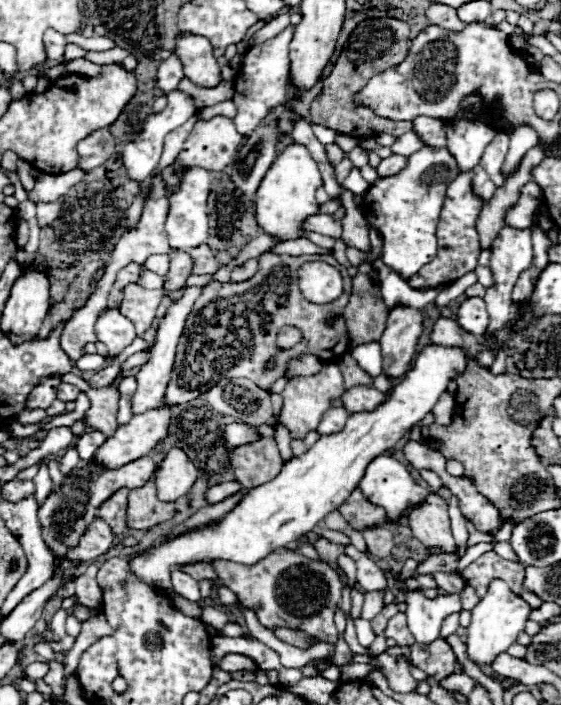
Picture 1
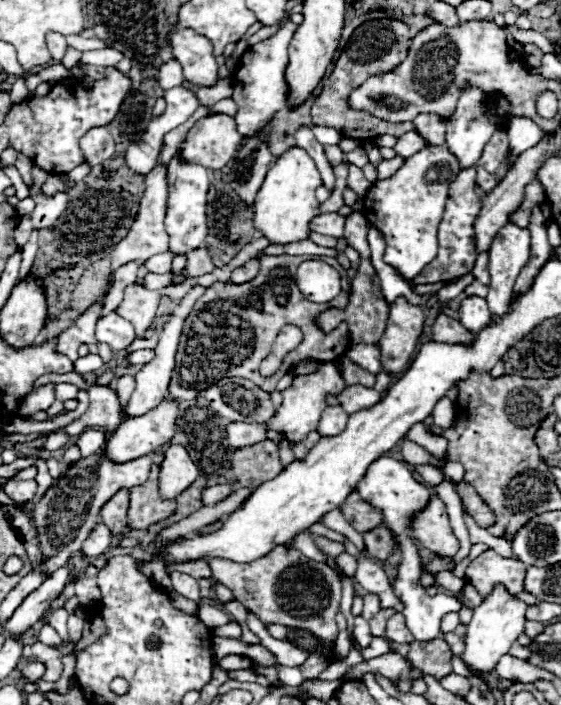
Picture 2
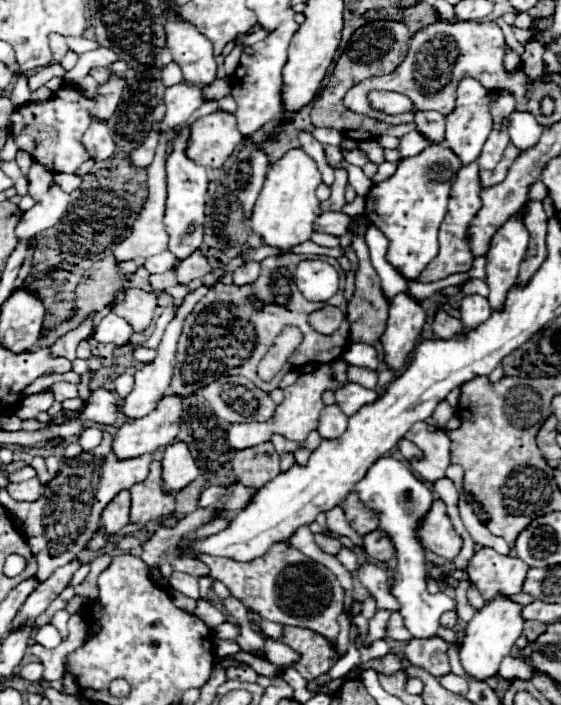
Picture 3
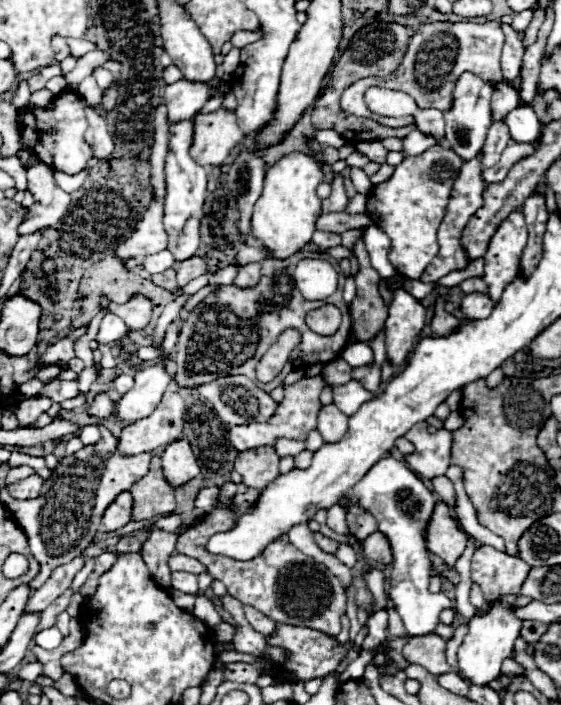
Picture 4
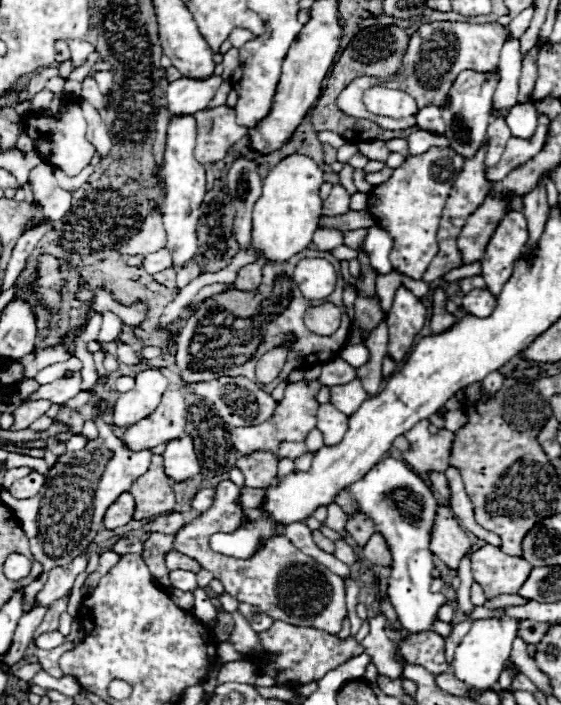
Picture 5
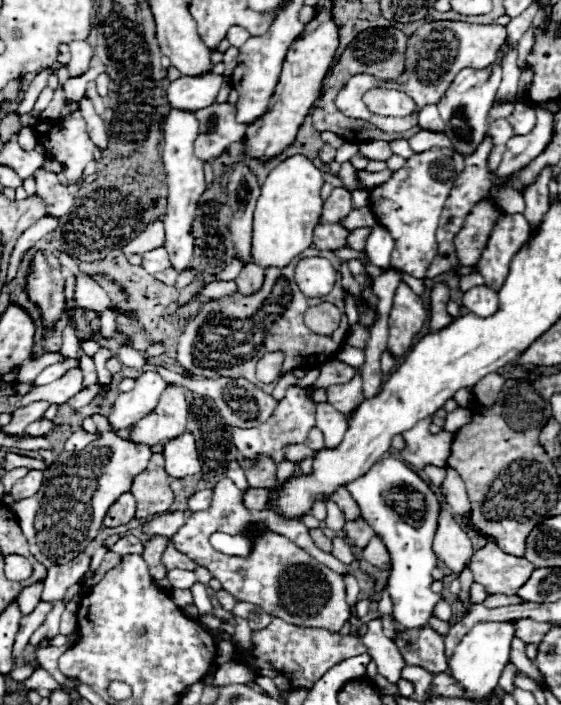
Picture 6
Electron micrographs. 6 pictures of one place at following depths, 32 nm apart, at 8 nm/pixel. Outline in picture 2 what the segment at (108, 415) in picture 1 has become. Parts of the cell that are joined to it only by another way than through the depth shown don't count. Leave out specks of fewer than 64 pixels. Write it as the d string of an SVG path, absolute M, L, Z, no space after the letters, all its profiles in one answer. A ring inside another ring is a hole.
M70 372L70 374L46 374L46 376L40 376L34 384L34 388L38 386L44 386L52 380L58 380L58 382L70 382L78 388L84 388L90 396L90 408L86 410L86 414L82 418L74 420L71 424L63 427L63 430L69 436L77 436L81 434L86 426L96 426L96 428L102 428L106 434L112 434L120 420L118 420L118 414L120 414L120 404L118 404L118 394L116 390L112 388L106 388L106 386L90 386L82 380L80 374L76 372Z

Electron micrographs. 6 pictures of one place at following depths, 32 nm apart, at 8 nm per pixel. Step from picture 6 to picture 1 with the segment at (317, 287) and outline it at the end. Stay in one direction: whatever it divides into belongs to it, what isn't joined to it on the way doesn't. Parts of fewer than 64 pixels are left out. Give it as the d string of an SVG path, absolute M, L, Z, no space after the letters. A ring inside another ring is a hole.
M306 262L298 270L300 290L306 300L314 304L328 304L342 296L343 278L340 272L324 262Z

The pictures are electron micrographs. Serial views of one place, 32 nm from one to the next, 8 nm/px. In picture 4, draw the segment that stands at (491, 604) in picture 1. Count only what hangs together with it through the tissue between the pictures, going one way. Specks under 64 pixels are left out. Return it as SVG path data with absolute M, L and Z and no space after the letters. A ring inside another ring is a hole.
M496 602L494 606L486 608L482 616L474 616L468 622L468 634L464 636L462 646L458 648L458 666L462 678L474 684L488 684L500 676L502 660L512 654L514 640L520 636L520 628L522 628L522 620L512 612L514 608L516 606L512 604Z

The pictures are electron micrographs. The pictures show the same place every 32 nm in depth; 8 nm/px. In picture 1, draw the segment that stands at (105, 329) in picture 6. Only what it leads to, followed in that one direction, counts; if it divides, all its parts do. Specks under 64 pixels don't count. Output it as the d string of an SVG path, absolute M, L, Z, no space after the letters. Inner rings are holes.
M120 306L112 310L104 308L94 324L94 332L96 338L106 344L110 358L118 356L136 338L134 324L124 314L120 314Z

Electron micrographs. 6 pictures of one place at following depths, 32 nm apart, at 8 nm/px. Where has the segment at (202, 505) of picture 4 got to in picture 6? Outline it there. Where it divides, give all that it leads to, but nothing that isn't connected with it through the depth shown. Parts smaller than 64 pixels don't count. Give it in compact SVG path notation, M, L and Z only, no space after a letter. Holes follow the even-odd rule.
M200 490L200 492L196 492L196 494L188 500L188 508L190 508L192 512L202 512L202 510L208 510L210 502L212 502L212 490Z

